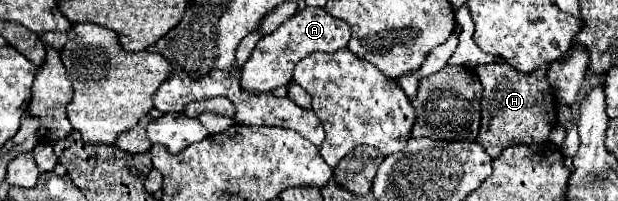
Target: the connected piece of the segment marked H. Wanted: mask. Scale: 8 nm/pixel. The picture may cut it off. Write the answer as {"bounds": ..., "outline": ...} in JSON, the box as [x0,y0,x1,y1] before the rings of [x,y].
{"bounds":[477,61,557,159],"outline":[[[505,61],[495,65],[479,65],[477,77],[483,85],[481,97],[481,127],[477,135],[477,143],[487,151],[491,159],[497,159],[503,149],[511,145],[533,145],[547,141],[551,129],[557,125],[557,111],[555,111],[555,93],[551,85],[545,81],[545,69],[535,71],[531,75],[523,75],[515,71]]]}

